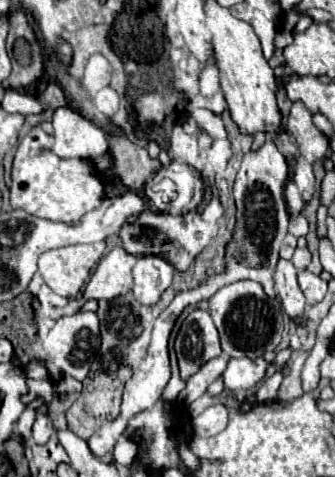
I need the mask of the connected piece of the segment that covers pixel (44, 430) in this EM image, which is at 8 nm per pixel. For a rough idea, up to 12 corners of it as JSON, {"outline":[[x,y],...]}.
{"outline":[[38,414],[32,440],[36,444],[46,444],[52,434],[50,416]]}

